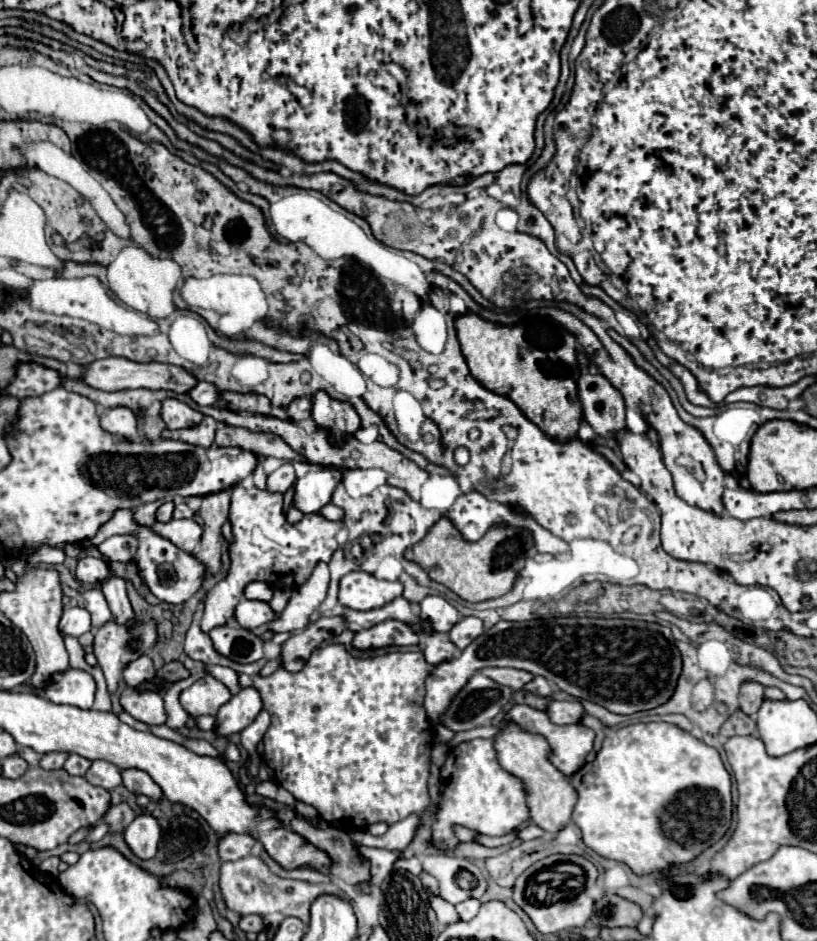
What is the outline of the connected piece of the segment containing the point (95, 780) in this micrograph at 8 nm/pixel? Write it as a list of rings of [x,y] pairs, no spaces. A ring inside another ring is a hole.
[[[95,760],[91,764],[91,768],[87,770],[87,774],[85,774],[85,780],[89,784],[93,784],[93,786],[101,786],[105,790],[113,790],[115,786],[121,784],[121,772],[111,762]]]

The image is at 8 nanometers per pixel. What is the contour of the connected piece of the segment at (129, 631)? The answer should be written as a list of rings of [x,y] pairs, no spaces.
[[[113,620],[95,630],[95,656],[107,678],[109,692],[117,688],[121,680],[121,666],[125,662],[147,654],[157,642],[155,622],[135,622],[133,626],[117,626]]]

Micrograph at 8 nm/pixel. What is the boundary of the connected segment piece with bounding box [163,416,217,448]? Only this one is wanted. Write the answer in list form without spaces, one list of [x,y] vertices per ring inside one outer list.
[[[205,416],[201,424],[193,426],[193,428],[185,428],[185,430],[163,430],[163,438],[171,438],[171,440],[181,440],[193,446],[211,446],[213,438],[215,438],[215,428],[217,422],[211,416]]]

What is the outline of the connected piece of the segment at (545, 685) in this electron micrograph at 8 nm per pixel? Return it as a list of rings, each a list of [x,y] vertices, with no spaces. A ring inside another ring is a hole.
[[[533,678],[533,682],[529,682],[529,686],[525,686],[527,692],[531,694],[539,694],[543,698],[551,698],[551,684],[545,678]]]

